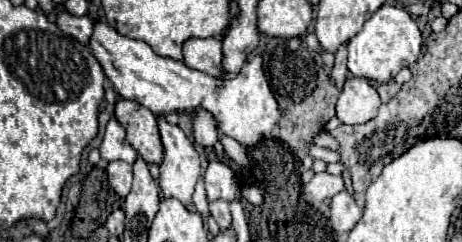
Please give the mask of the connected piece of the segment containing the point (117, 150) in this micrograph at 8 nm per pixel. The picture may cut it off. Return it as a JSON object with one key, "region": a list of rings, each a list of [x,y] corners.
{"region":[[[114,117],[106,125],[104,141],[100,145],[100,155],[104,161],[122,159],[128,163],[134,163],[138,157],[138,153],[132,149],[132,145],[124,139],[124,127]]]}

